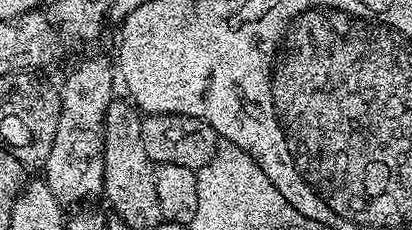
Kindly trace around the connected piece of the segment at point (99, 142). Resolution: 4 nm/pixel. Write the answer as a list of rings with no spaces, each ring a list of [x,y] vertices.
[[[88,58],[85,62],[80,62],[72,71],[67,71],[64,74],[64,83],[62,84],[62,92],[60,93],[60,115],[58,116],[58,124],[56,125],[56,131],[54,132],[54,148],[50,148],[50,156],[42,164],[43,181],[48,183],[50,192],[54,192],[54,196],[61,204],[67,204],[67,202],[80,202],[76,204],[84,204],[87,198],[100,198],[104,192],[104,117],[106,116],[106,108],[114,100],[114,94],[112,94],[112,74],[114,78],[114,66],[108,62],[99,62],[96,58]]]

